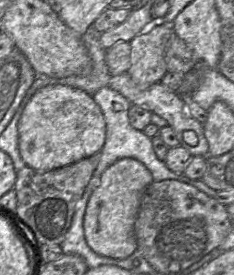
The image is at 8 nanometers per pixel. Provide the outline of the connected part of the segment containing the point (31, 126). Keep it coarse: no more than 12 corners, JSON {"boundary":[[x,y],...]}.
{"boundary":[[47,85],[25,106],[26,166],[46,172],[100,153],[93,95]]}

